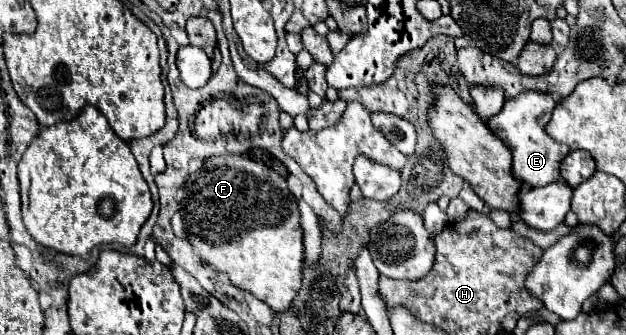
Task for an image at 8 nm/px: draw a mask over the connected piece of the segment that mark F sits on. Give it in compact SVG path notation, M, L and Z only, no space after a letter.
M212 156L210 160L204 162L204 166L188 178L186 182L186 188L184 188L184 198L180 202L180 210L182 210L182 218L184 218L184 224L186 224L186 234L188 234L188 240L190 244L194 246L194 250L212 266L216 268L218 272L224 272L230 276L230 282L250 294L254 294L258 300L266 302L272 310L276 312L286 312L290 302L294 300L294 296L298 294L300 290L300 284L302 284L302 266L304 266L304 246L302 246L302 238L304 238L304 230L300 226L300 210L298 210L298 200L296 196L288 190L286 186L286 180L276 174L272 168L268 168L264 162L258 162L258 160L252 160L248 156Z

